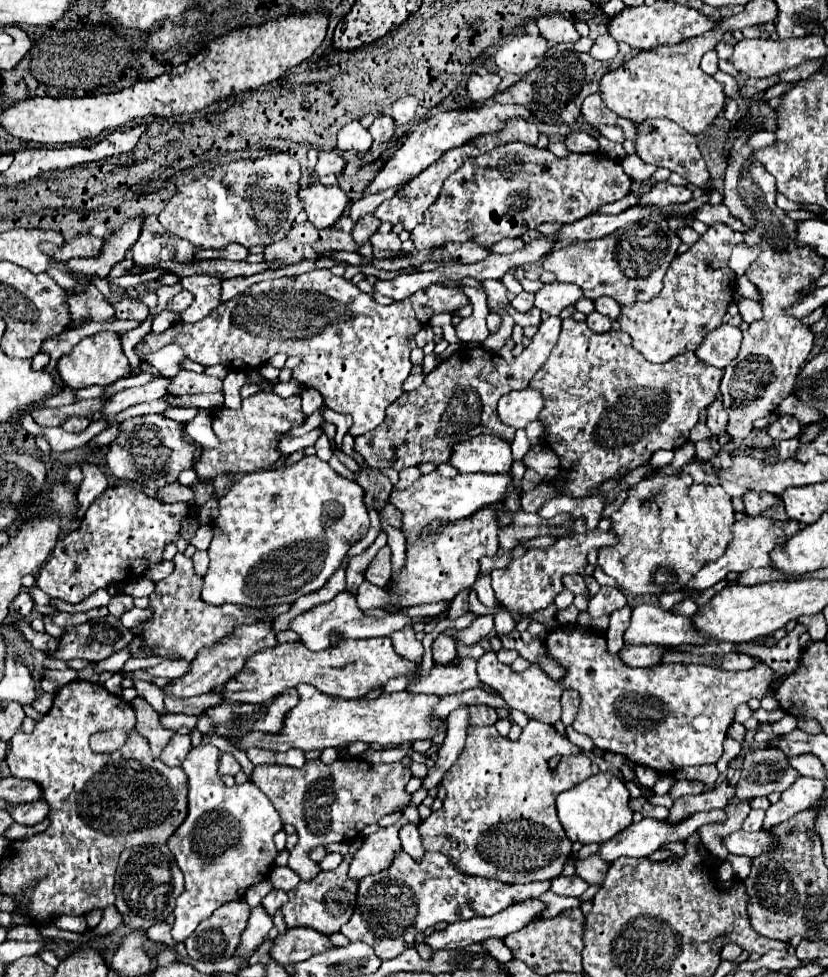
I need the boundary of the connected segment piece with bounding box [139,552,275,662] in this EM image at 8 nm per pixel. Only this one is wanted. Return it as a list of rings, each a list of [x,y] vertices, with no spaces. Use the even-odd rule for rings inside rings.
[[[177,552],[173,558],[175,570],[171,576],[165,580],[157,582],[157,588],[149,596],[149,610],[153,616],[141,624],[141,650],[151,652],[155,656],[175,656],[181,660],[193,660],[201,648],[213,646],[219,640],[231,636],[237,626],[241,624],[251,624],[251,622],[273,622],[275,616],[269,614],[267,610],[257,610],[251,606],[235,606],[235,604],[221,604],[221,606],[211,606],[201,600],[201,588],[203,588],[203,578],[195,572],[193,560],[187,558],[185,554]]]

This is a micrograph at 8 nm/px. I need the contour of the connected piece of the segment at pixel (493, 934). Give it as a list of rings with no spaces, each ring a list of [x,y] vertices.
[[[531,898],[527,902],[519,902],[515,906],[509,906],[507,910],[501,910],[499,914],[491,916],[491,918],[471,918],[471,920],[465,920],[465,922],[453,922],[449,924],[445,930],[441,932],[433,932],[431,936],[425,938],[425,942],[433,948],[433,950],[443,950],[443,948],[463,948],[463,946],[469,946],[473,942],[483,942],[487,938],[505,938],[507,934],[511,932],[517,932],[521,930],[523,926],[527,926],[531,920],[539,918],[541,912],[547,908],[545,902],[541,902],[539,898]]]

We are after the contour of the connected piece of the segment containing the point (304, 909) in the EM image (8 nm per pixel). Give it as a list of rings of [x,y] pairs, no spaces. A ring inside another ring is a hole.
[[[343,862],[343,868],[339,870],[331,870],[331,872],[321,872],[319,876],[315,876],[311,882],[299,882],[295,886],[295,890],[289,890],[289,902],[281,908],[283,912],[283,920],[287,924],[287,928],[313,928],[321,934],[335,934],[341,930],[341,926],[351,918],[353,914],[353,904],[343,904],[339,900],[355,900],[355,892],[357,892],[357,882],[349,880],[345,874],[341,874],[347,868],[347,862]]]

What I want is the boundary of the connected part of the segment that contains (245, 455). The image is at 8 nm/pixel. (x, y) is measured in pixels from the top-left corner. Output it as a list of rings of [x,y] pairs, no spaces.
[[[257,392],[245,398],[241,410],[229,410],[219,406],[211,414],[213,414],[213,430],[219,436],[221,446],[215,450],[203,448],[203,454],[195,464],[195,472],[199,478],[215,478],[217,474],[223,472],[247,474],[269,468],[281,458],[277,450],[277,436],[305,422],[305,416],[301,412],[301,396],[281,398],[279,394],[273,392]]]

